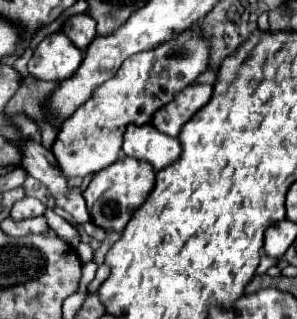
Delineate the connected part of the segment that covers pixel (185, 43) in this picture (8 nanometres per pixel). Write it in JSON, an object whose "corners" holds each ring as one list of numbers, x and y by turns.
{"corners":[[194,26,150,52,140,52,124,60,110,80,94,88,92,96,62,124,56,142,52,144,52,154,56,156,58,166,62,166,62,174,66,174,66,178,84,178,116,162,120,158,126,126,150,122,156,110,166,106,180,90,192,84,198,74,206,70,210,56,208,40,198,38,198,34,200,30]]}

